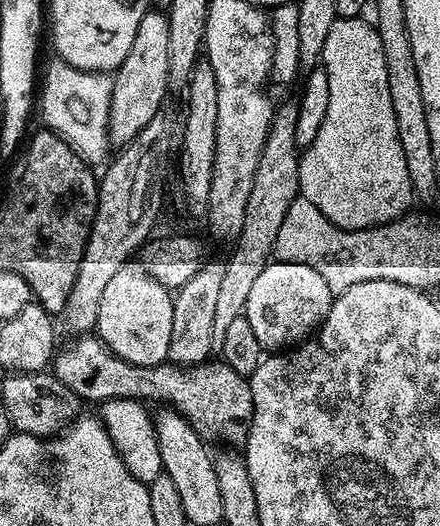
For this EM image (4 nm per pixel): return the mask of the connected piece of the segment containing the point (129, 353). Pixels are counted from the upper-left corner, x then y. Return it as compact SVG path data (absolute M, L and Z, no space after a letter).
M126 264L115 272L114 278L107 284L103 297L99 299L99 316L95 327L96 337L105 347L115 352L118 358L127 360L136 366L160 366L169 356L171 344L171 316L173 315L173 294L159 280L150 276L140 264Z

